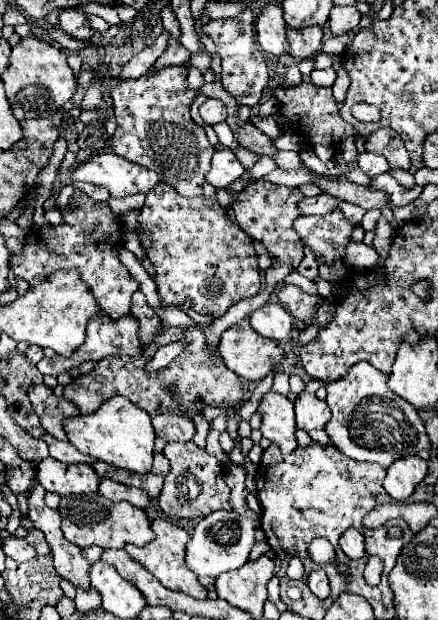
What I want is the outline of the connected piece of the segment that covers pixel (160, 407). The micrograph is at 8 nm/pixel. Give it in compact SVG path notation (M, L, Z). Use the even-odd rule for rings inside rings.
M198 323L182 327L186 349L178 357L178 363L168 363L160 371L146 371L146 363L152 359L148 355L138 357L108 356L96 363L96 367L88 375L80 375L64 389L64 399L74 403L82 415L94 413L106 399L114 395L128 397L132 403L152 413L174 413L192 419L192 415L202 413L204 405L212 407L234 407L242 401L242 383L240 377L234 375L218 355L216 349L208 347L206 329L210 323ZM196 363L196 365L194 365ZM170 385L176 387L176 393L170 393Z

